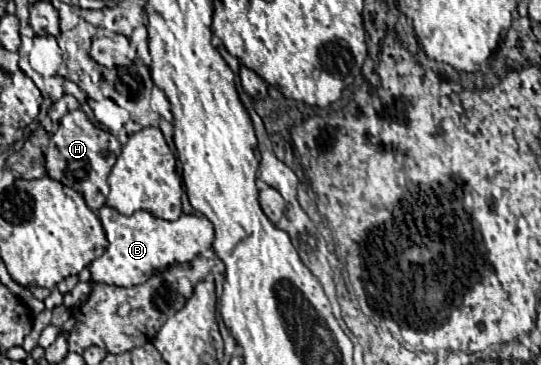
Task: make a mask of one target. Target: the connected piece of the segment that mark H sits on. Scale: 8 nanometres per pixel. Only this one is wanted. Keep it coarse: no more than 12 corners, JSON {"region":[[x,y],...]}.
{"region":[[83,110],[45,154],[49,176],[97,212],[122,145]]}

